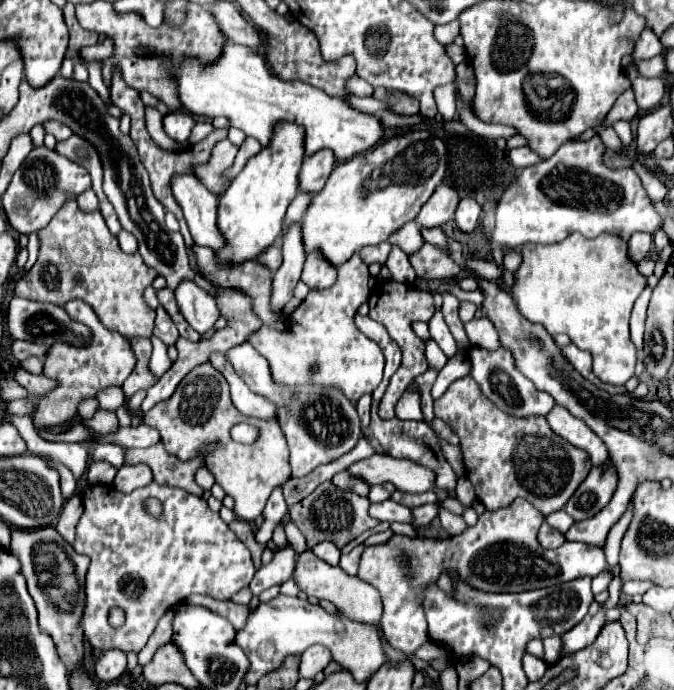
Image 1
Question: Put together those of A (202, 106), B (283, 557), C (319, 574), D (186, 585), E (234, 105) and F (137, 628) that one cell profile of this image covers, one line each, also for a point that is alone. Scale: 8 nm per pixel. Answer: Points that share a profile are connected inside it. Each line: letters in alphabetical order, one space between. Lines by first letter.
A E
B
C
D F

